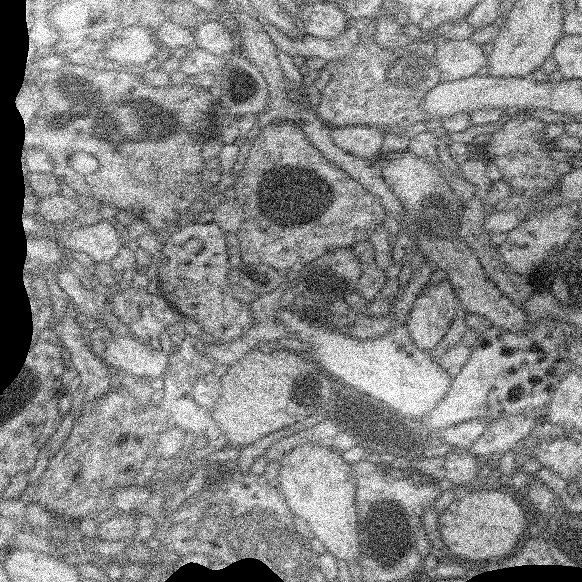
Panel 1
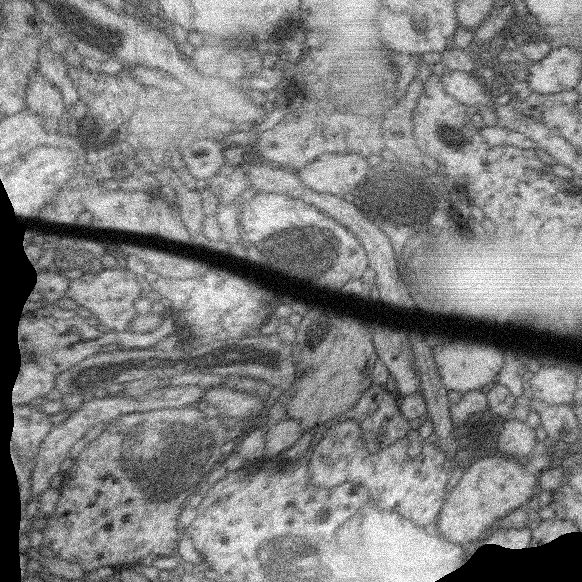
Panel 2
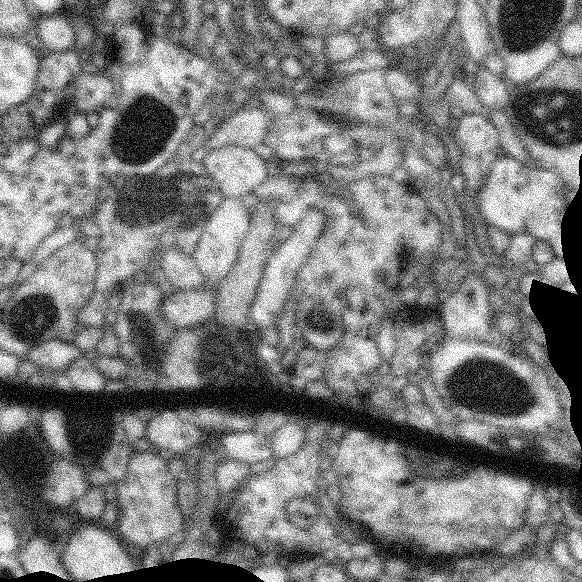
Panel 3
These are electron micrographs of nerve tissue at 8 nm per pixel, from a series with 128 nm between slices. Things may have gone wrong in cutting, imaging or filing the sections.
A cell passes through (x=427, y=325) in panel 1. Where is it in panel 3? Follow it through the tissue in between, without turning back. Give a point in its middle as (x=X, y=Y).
(x=83, y=420)

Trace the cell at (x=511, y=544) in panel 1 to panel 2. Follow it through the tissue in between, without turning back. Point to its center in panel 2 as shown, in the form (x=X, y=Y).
(x=488, y=490)

